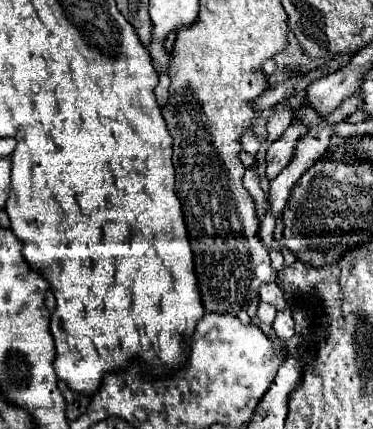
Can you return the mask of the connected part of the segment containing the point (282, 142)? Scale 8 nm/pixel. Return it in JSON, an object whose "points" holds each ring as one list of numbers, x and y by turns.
{"points":[[291,123,289,129,283,133,283,137,281,137,279,141,275,141,275,143,267,149,267,155,265,155,265,163,267,163,265,175,267,175,269,181,275,179,275,177,289,165,289,161,291,161,291,157,293,157,293,149,295,149,299,137,301,137,305,131,309,131,307,125,303,125,303,123]]}

